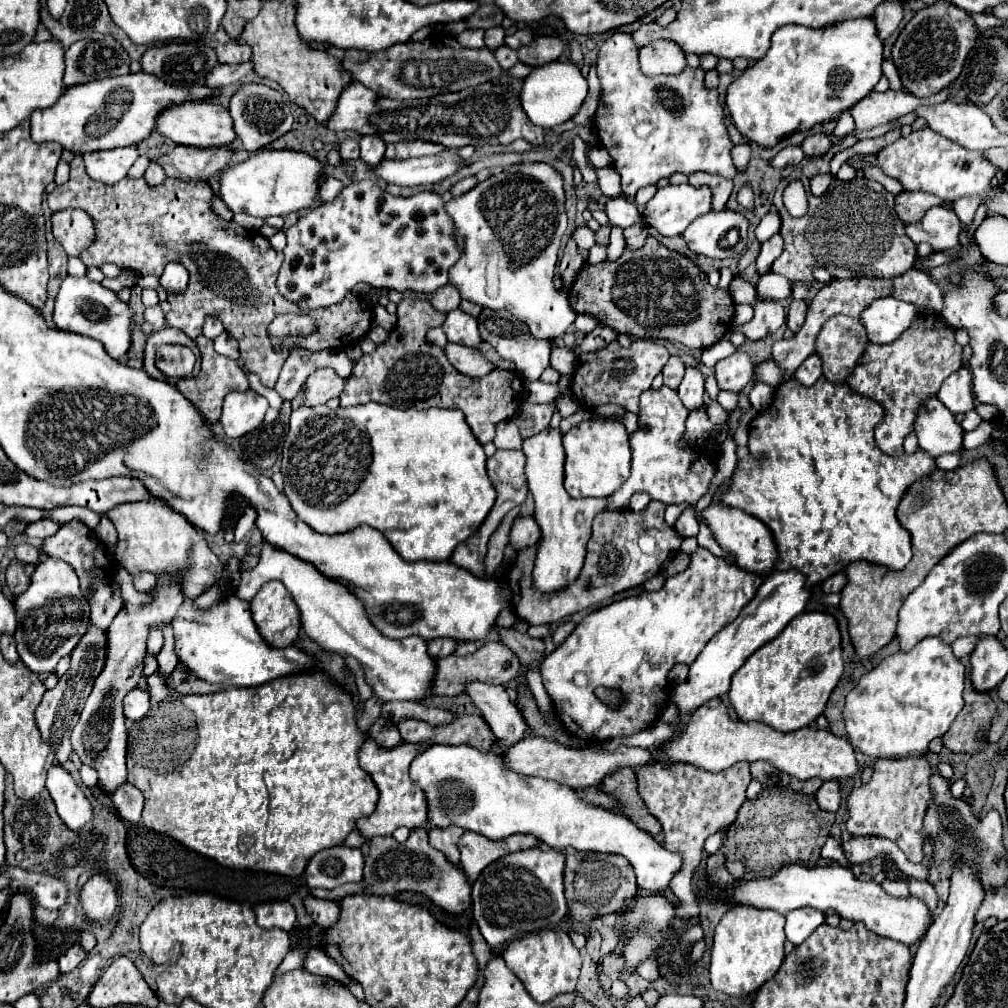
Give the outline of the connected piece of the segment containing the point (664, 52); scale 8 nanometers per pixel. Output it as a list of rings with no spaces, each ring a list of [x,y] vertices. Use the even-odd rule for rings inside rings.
[[[653,40],[651,44],[639,48],[639,66],[647,76],[677,74],[685,68],[685,54],[677,44],[669,40]]]

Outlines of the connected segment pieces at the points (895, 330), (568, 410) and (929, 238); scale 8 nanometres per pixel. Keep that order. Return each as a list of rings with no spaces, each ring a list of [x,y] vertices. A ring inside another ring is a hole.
[[[877,300],[861,316],[867,336],[875,344],[891,344],[917,320],[917,308],[903,300]]]
[[[570,394],[558,400],[558,410],[562,418],[569,417],[580,409],[580,403]]]
[[[933,206],[925,212],[925,216],[919,222],[907,224],[907,236],[915,244],[927,242],[937,252],[957,246],[959,230],[961,230],[961,222],[957,214],[945,206]]]

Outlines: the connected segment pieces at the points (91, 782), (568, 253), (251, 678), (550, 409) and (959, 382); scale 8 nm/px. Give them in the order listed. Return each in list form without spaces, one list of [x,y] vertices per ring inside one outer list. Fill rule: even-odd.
[[[81,766],[81,770],[79,770],[79,774],[81,774],[81,780],[83,780],[83,784],[85,786],[89,786],[89,788],[97,788],[99,786],[99,780],[97,780],[97,772],[93,770],[93,768],[89,768],[89,766]]]
[[[573,236],[569,238],[567,246],[565,246],[565,254],[561,258],[561,278],[567,286],[573,284],[573,278],[577,276],[577,272],[583,268],[585,260],[577,254],[577,244],[573,240]]]
[[[235,592],[223,596],[221,600],[217,600],[207,610],[199,610],[193,598],[185,598],[181,608],[177,610],[177,616],[173,618],[171,626],[173,626],[173,634],[175,634],[175,654],[177,654],[179,664],[183,668],[187,668],[193,676],[199,676],[201,680],[205,680],[209,684],[247,686],[247,688],[249,686],[261,686],[265,682],[271,682],[273,678],[281,678],[281,676],[301,672],[301,670],[309,670],[315,666],[313,658],[295,646],[271,648],[269,644],[265,644],[265,640],[261,638],[261,634],[257,632],[257,628],[253,624],[253,618],[249,612],[249,602],[241,600]]]
[[[525,402],[521,406],[521,412],[513,418],[515,424],[519,426],[519,432],[523,438],[539,434],[541,430],[547,428],[555,412],[555,404],[529,404]]]
[[[961,366],[957,372],[953,372],[939,388],[937,398],[953,412],[953,414],[965,414],[975,408],[975,396],[971,388],[973,374],[969,368]]]

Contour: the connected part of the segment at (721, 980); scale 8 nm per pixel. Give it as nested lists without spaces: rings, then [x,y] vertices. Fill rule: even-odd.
[[[733,906],[725,912],[715,928],[711,948],[711,984],[715,990],[731,996],[747,996],[761,984],[771,980],[783,964],[785,952],[785,916],[773,910],[759,910],[751,906]]]

